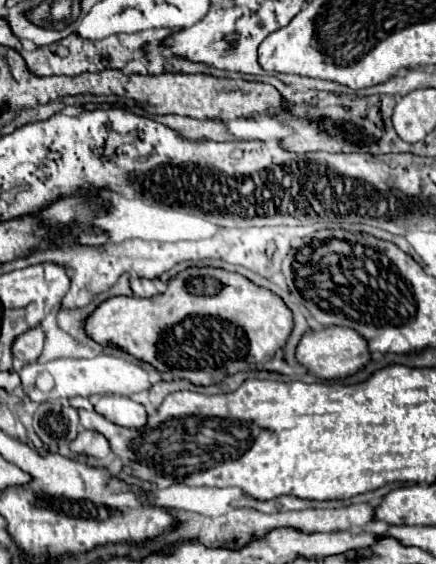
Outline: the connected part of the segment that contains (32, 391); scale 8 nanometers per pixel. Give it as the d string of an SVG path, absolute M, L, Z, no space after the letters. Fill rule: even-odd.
M99 354L91 360L77 360L77 358L57 358L57 360L51 360L51 362L33 362L33 364L27 364L19 370L19 376L21 376L21 386L23 386L23 392L35 400L35 402L45 402L45 396L47 398L73 398L73 396L91 396L91 394L119 394L119 396L131 396L135 392L143 392L143 390L149 390L151 388L151 382L149 382L149 374L133 364L133 362L127 362L123 358L117 358L117 356L107 356L107 354ZM41 372L49 372L51 378L53 378L53 388L45 394L37 388L37 376Z

